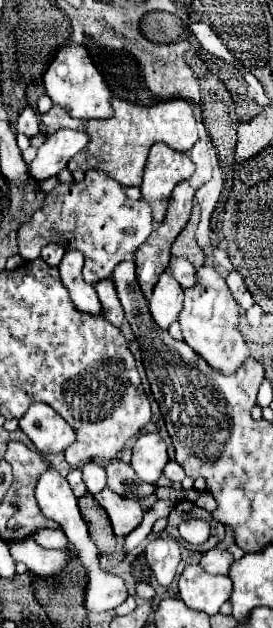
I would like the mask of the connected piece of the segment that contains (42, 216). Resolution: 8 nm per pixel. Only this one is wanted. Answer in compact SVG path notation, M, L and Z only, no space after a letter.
M89 170L83 182L73 182L71 186L59 184L53 188L53 192L45 194L43 206L31 216L29 222L25 222L19 228L19 256L23 260L35 260L43 246L47 244L61 244L65 250L79 250L85 256L85 268L83 278L89 284L97 284L103 278L109 278L119 260L127 260L127 256L133 256L135 250L149 238L153 230L153 218L151 218L151 206L145 200L133 202L123 194L123 186L111 180L101 170Z

